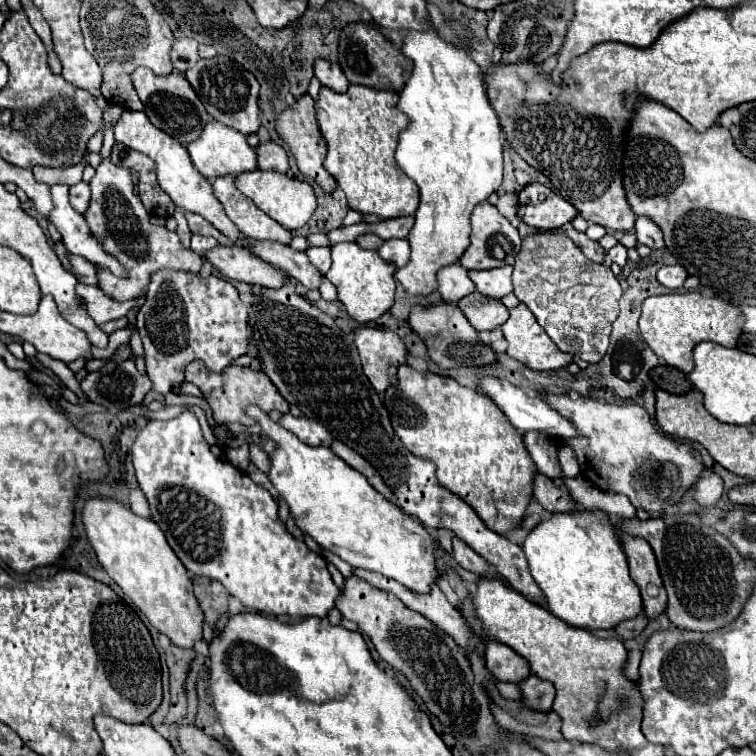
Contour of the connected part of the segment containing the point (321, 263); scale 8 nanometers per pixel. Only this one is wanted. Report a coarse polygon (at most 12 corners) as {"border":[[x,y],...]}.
{"border":[[308,248],[310,262],[322,274],[330,270],[330,248]]}

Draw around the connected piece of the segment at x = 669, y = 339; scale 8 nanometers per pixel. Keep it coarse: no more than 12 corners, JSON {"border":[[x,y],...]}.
{"border":[[700,292],[646,298],[640,336],[688,374],[692,348],[734,348],[742,312]]}

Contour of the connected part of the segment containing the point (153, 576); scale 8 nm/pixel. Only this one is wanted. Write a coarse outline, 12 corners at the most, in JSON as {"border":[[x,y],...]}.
{"border":[[90,496],[108,576],[176,646],[202,638],[188,570],[150,518]]}

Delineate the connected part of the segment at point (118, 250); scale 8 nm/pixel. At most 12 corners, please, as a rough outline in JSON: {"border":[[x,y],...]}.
{"border":[[108,158],[90,180],[90,232],[126,270],[96,266],[124,302],[164,268],[194,274],[202,258],[152,222],[134,172]]}

